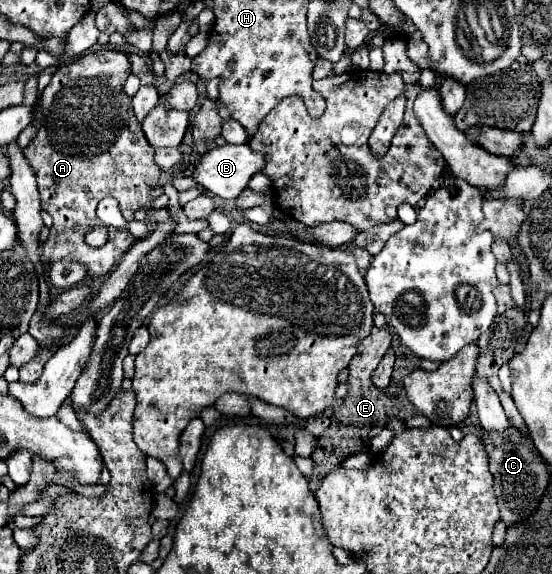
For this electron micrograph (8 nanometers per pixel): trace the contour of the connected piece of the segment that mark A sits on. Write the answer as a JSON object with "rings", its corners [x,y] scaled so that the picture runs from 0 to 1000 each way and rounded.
{"rings":[[[192,84],[105,115],[69,171],[76,192],[69,230],[40,261],[65,303],[76,366],[98,383],[87,418],[76,425],[76,446],[87,460],[105,449],[138,453],[156,463],[163,484],[196,481],[246,422],[228,397],[196,394],[196,422],[188,429],[167,432],[156,425],[156,404],[185,394],[174,376],[178,352],[207,341],[217,352],[221,376],[243,383],[250,366],[268,362],[283,348],[275,331],[293,307],[279,282],[279,258],[268,251],[246,202],[239,209],[239,181],[221,157],[232,129],[232,98]]]}

